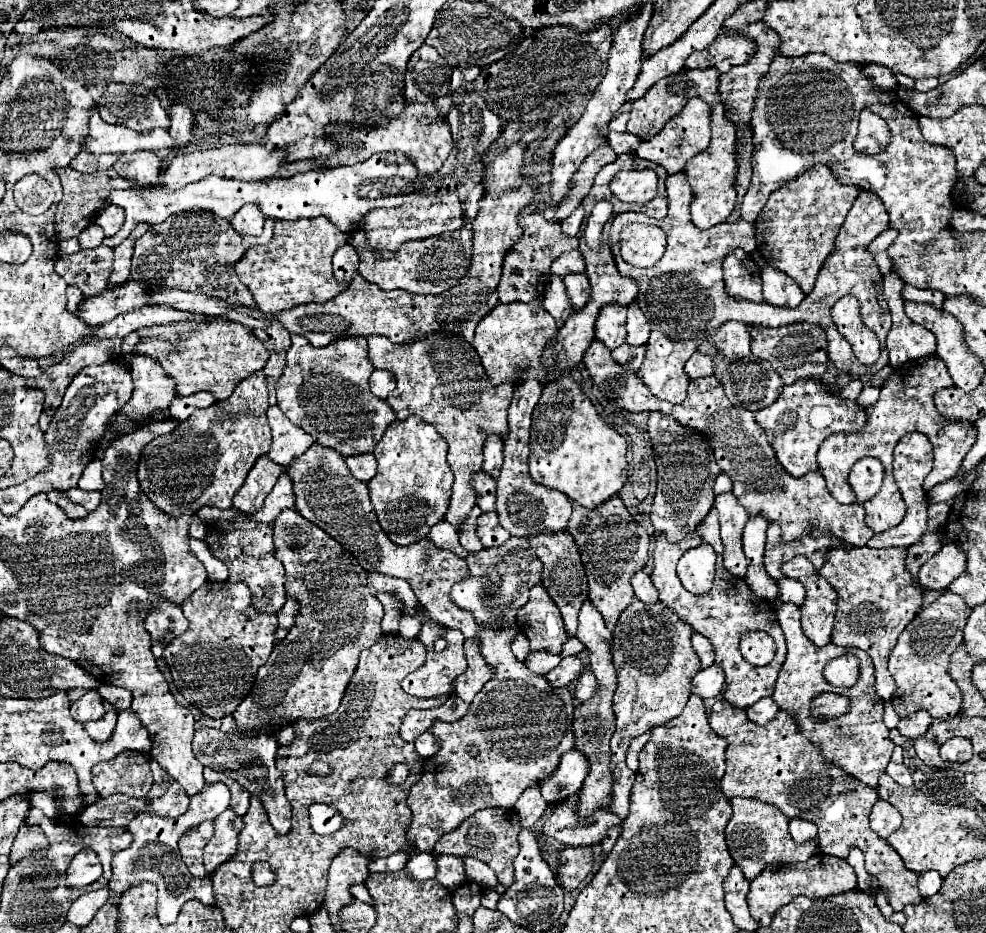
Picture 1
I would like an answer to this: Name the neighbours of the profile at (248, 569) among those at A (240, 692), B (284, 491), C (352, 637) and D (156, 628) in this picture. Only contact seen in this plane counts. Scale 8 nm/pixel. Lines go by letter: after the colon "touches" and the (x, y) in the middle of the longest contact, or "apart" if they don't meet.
A: touches (250, 598)
B: touches (259, 521)
C: touches (279, 560)
D: apart

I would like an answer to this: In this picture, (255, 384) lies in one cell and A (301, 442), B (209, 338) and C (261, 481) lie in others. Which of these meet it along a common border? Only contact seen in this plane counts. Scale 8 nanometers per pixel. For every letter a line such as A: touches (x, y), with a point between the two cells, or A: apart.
A: touches (270, 429)
B: touches (237, 385)
C: touches (245, 478)

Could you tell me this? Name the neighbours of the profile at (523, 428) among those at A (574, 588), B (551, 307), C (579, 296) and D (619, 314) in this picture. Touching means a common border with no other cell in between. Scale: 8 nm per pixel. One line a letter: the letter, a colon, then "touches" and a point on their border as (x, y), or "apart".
A: touches (548, 529)
B: apart
C: apart
D: apart

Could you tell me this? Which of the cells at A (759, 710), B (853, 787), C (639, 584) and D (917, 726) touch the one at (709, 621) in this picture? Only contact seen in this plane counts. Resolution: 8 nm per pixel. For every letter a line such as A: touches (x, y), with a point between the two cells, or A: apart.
A: touches (757, 701)
B: touches (733, 704)
C: touches (655, 587)
D: apart

